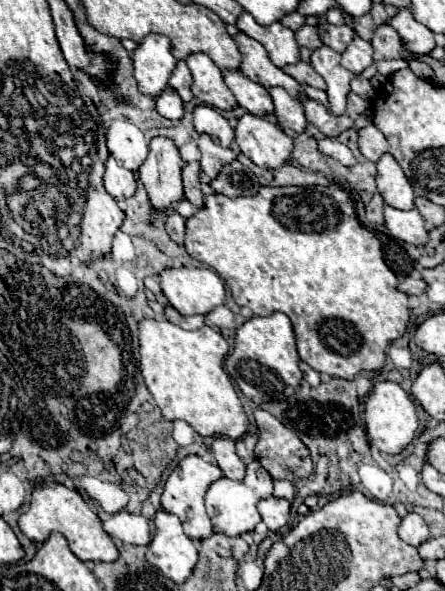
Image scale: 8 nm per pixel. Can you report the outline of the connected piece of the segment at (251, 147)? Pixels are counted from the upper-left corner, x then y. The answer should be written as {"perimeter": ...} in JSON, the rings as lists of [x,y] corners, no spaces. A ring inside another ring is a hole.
{"perimeter":[[[242,115],[236,127],[240,151],[258,167],[278,169],[290,161],[292,139],[274,123],[258,115]]]}

